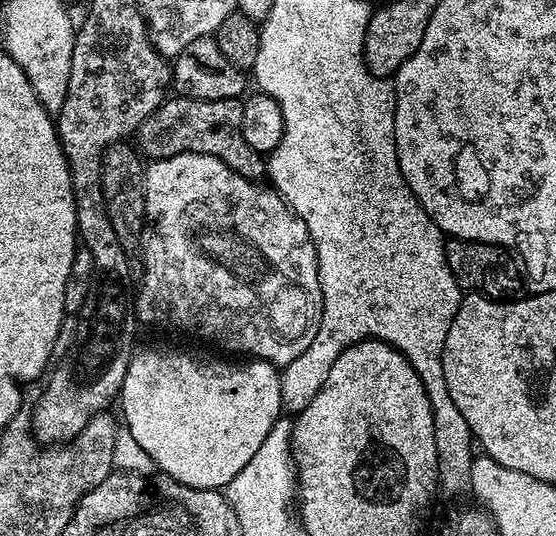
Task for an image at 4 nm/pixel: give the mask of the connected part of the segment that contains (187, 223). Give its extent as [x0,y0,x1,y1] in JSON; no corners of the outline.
[133,153,323,368]

